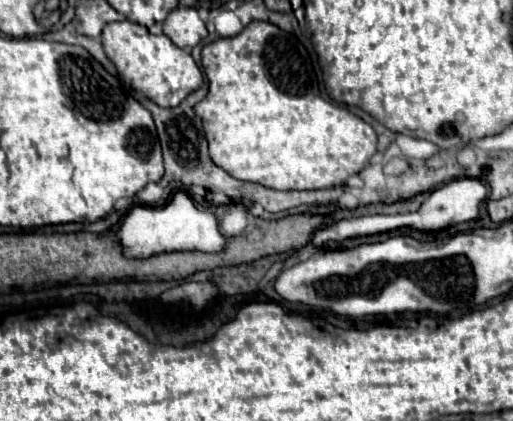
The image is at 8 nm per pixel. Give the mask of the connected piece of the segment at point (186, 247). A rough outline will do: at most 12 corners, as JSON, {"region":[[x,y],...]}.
{"region":[[186,192],[134,206],[116,232],[126,258],[222,252],[218,218]]}

